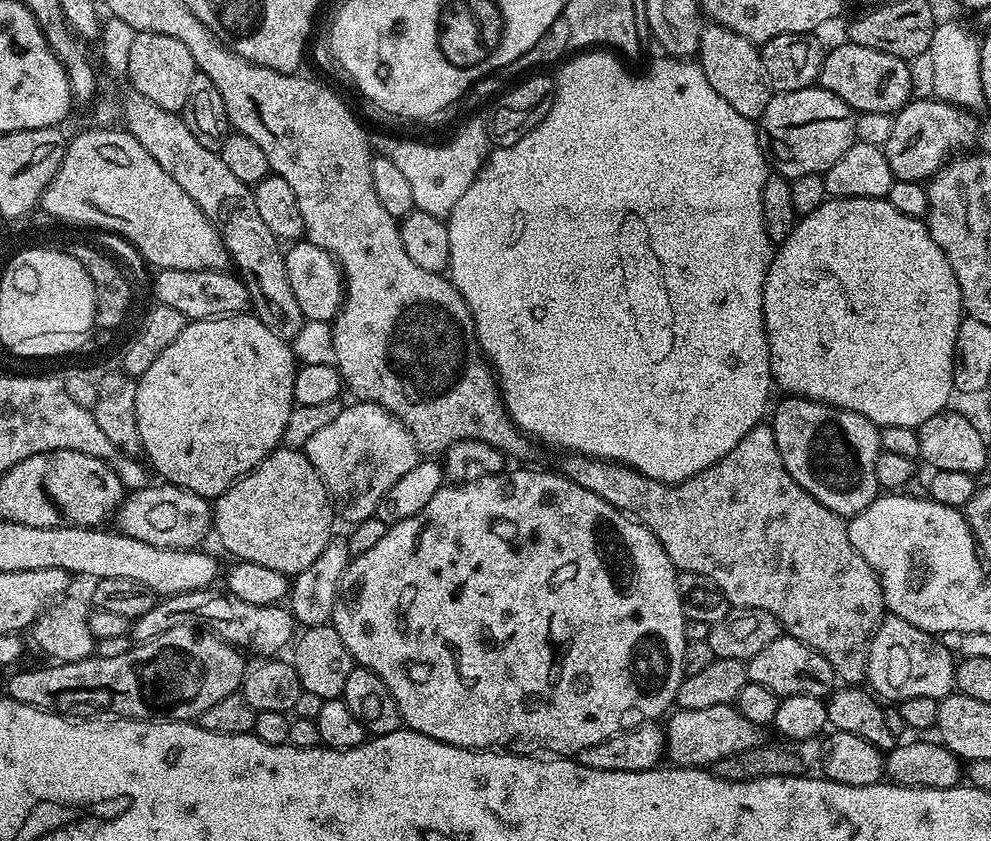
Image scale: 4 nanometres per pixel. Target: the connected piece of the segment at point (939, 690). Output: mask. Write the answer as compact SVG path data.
M891 614L885 615L879 628L868 641L868 675L866 684L881 701L899 702L906 698L934 698L937 702L951 696L956 686L957 661L952 652L931 632L923 632L918 626Z

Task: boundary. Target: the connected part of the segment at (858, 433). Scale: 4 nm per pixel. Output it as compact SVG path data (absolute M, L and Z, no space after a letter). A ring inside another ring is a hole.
M804 396L783 397L784 401L775 408L770 416L770 427L774 442L778 442L778 454L790 474L813 498L822 502L839 516L851 518L857 516L870 502L876 499L878 489L874 478L874 462L878 462L880 447L880 428L871 424L862 414L854 414L845 408L835 408L832 404L823 404L817 400L808 400Z

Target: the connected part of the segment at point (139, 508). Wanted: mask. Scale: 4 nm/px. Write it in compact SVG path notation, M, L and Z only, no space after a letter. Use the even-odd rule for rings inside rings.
M156 482L146 488L129 491L115 513L115 527L138 542L150 542L159 548L199 549L213 531L212 504L205 497L167 482Z

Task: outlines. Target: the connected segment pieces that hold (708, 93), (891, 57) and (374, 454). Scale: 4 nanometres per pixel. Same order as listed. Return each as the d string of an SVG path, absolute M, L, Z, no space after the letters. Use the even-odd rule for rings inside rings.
M584 50L573 56L576 56L573 60L565 59L559 65L560 73L555 73L556 97L552 100L546 118L542 118L542 122L538 122L538 126L534 126L530 134L518 138L514 146L493 147L474 182L470 182L470 190L466 190L462 198L458 198L458 206L454 206L454 210L446 217L450 234L450 262L447 275L470 310L474 337L476 336L477 342L480 343L479 351L486 357L498 381L500 398L504 402L505 410L508 411L508 417L521 432L532 438L537 436L544 444L565 448L568 454L624 464L636 472L641 472L646 478L654 478L663 484L681 484L684 480L694 478L702 470L714 466L714 462L726 458L726 454L730 454L730 450L734 450L734 446L738 446L738 442L742 442L742 438L746 438L746 434L750 434L750 430L754 430L769 411L768 395L774 392L774 381L768 353L768 339L764 333L764 283L772 261L774 245L764 229L762 186L766 186L770 165L760 148L757 125L742 114L738 114L738 110L734 110L734 106L730 106L730 102L726 102L726 98L722 98L722 94L718 94L718 90L714 90L710 82L706 82L706 74L700 69L699 63L688 58L663 58L664 60L654 61L641 76L635 76L634 73L627 72L615 60L617 57L608 50Z
M841 42L837 48L829 47L824 53L819 87L838 94L857 114L882 112L895 114L913 99L912 72L909 61L894 54L882 54L882 50L870 50L870 46L858 46Z
M371 402L341 407L338 418L316 431L302 451L328 487L335 515L352 526L375 516L382 494L418 463L418 449L406 426L382 405Z

